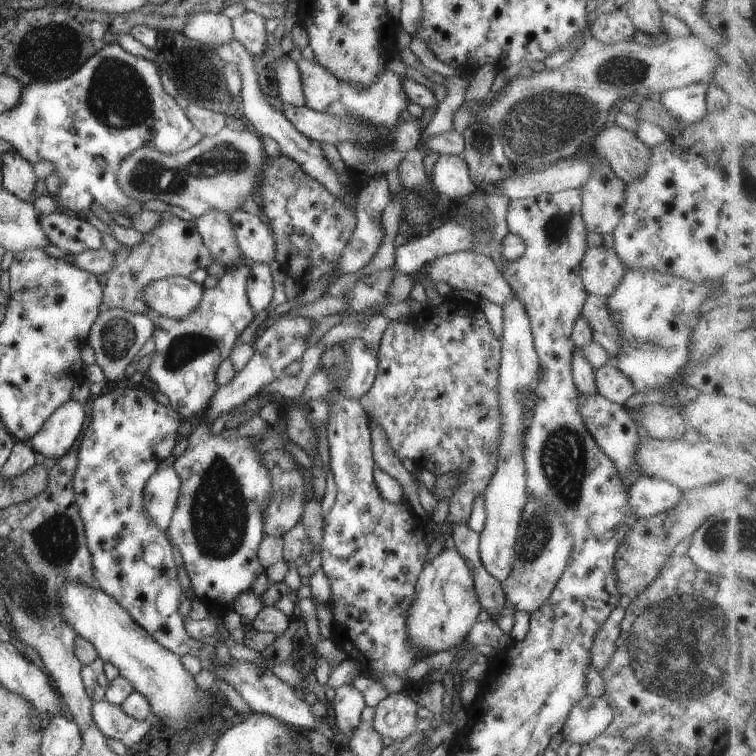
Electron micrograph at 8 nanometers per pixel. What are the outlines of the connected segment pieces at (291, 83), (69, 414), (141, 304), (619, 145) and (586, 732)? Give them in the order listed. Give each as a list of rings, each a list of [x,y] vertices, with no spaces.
[[[289,54],[274,63],[280,98],[285,105],[304,107],[305,94],[298,63]]]
[[[71,398],[52,412],[28,443],[42,456],[58,460],[77,446],[88,422],[88,413],[88,405]]]
[[[161,213],[158,224],[143,233],[143,238],[134,246],[122,245],[119,254],[113,255],[113,267],[98,275],[103,299],[101,312],[108,309],[124,309],[131,313],[145,314],[150,310],[143,299],[143,290],[148,283],[169,276],[189,277],[198,269],[207,269],[213,256],[203,243],[194,221],[185,221],[169,213]]]
[[[612,121],[597,135],[594,152],[609,160],[618,178],[625,183],[635,183],[641,179],[652,148],[637,139],[634,133]]]
[[[584,695],[571,709],[564,723],[564,740],[573,743],[589,743],[608,728],[613,708],[604,697]]]

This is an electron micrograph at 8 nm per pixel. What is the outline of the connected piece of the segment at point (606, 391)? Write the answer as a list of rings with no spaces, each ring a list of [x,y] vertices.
[[[610,362],[595,370],[595,383],[598,393],[621,405],[637,392],[630,377]]]

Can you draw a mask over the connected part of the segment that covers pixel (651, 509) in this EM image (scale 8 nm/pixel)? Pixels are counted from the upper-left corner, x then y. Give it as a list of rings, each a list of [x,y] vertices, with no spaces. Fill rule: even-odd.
[[[640,477],[629,486],[628,504],[637,517],[651,517],[674,508],[682,489],[658,477]]]

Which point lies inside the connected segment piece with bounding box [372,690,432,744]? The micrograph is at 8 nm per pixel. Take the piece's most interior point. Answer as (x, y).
(395, 716)

